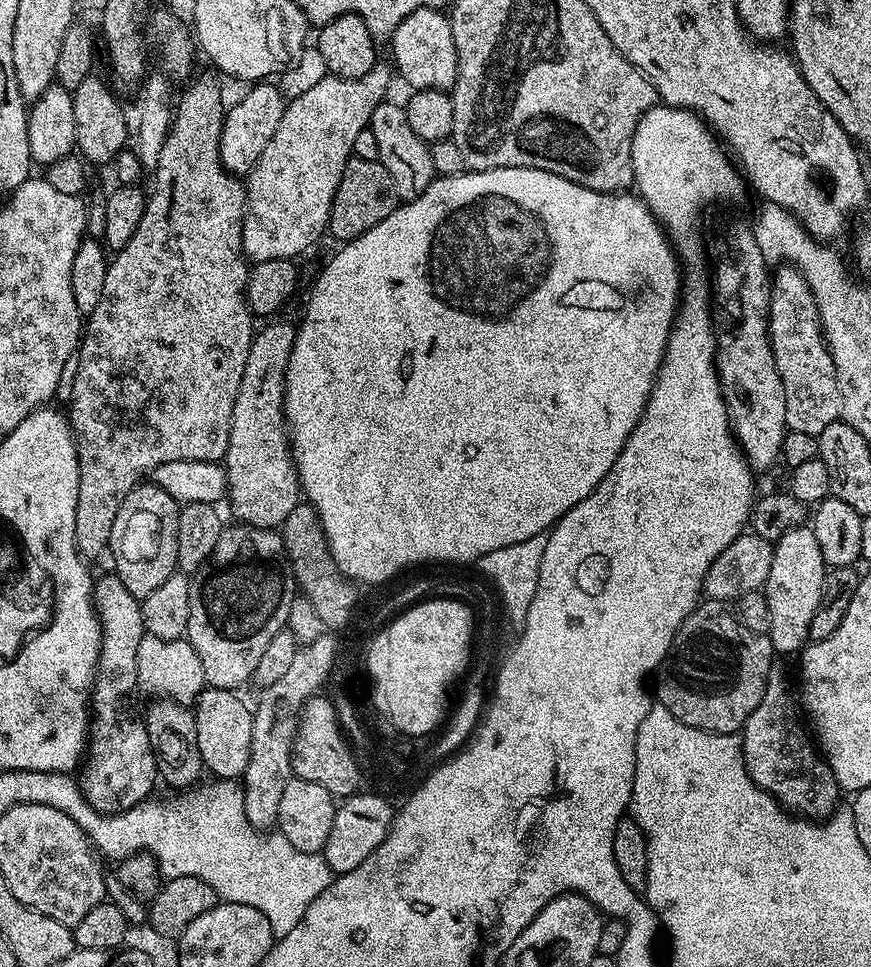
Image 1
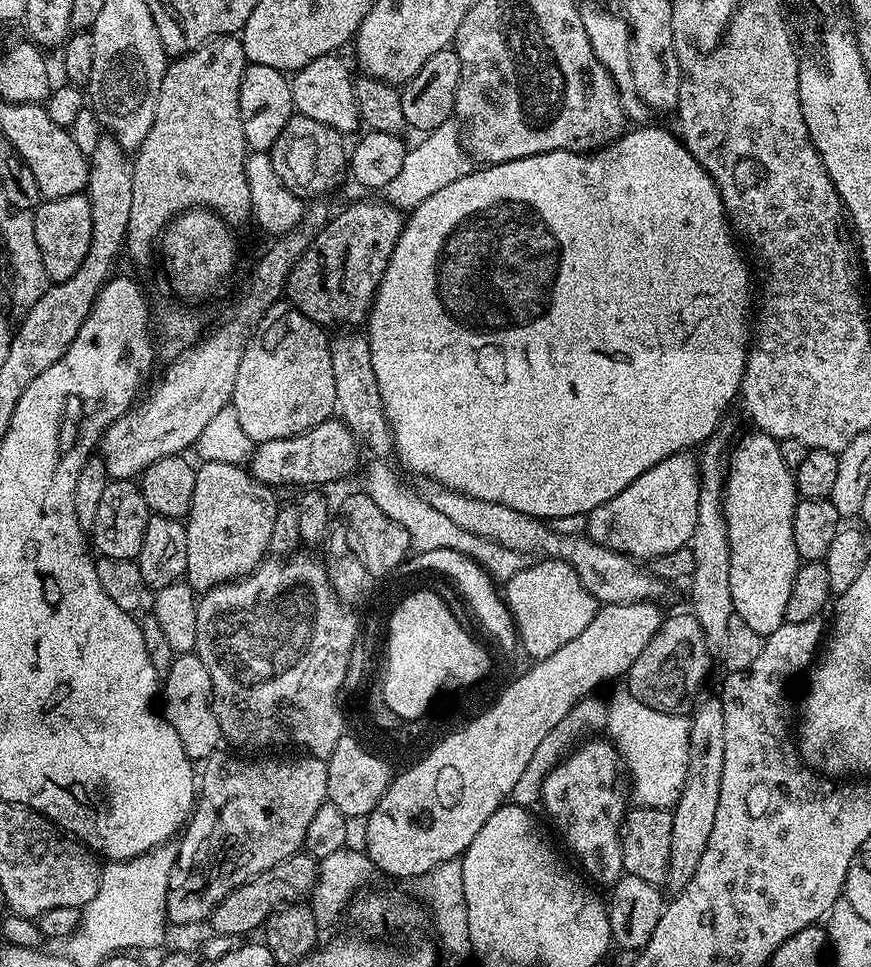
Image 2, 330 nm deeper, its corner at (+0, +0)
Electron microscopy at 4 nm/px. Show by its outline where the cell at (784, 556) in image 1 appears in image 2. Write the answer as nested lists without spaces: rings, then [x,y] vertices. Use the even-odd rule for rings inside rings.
[[[752,430],[749,436],[741,438],[736,450],[733,454],[731,451],[726,462],[726,479],[722,499],[724,501],[724,517],[728,526],[728,541],[730,542],[730,598],[732,599],[732,611],[735,616],[742,618],[742,622],[746,622],[746,626],[750,626],[750,630],[754,630],[754,634],[766,637],[774,634],[774,630],[778,630],[778,626],[786,623],[784,618],[786,601],[790,599],[790,586],[794,586],[794,574],[799,570],[802,563],[798,550],[794,546],[794,510],[798,499],[796,478],[793,469],[788,468],[786,462],[782,462],[782,450],[780,449],[779,440],[759,430]]]

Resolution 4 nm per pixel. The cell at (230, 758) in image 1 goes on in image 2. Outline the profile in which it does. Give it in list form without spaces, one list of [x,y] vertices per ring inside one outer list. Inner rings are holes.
[[[195,652],[177,655],[171,666],[162,676],[162,696],[164,692],[164,719],[174,726],[174,734],[182,741],[182,750],[194,762],[203,762],[213,756],[221,747],[222,737],[218,718],[212,709],[212,683],[210,674],[206,674],[206,666],[202,666],[202,658]]]

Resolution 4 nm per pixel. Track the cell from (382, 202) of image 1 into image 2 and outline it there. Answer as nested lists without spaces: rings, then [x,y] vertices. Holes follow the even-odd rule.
[[[294,114],[290,122],[286,122],[282,134],[278,134],[270,155],[282,183],[294,195],[303,197],[304,192],[309,192],[312,198],[320,198],[323,197],[320,196],[323,192],[338,187],[340,179],[346,176],[349,153],[346,151],[346,144],[344,148],[344,140],[345,137],[330,126]]]

